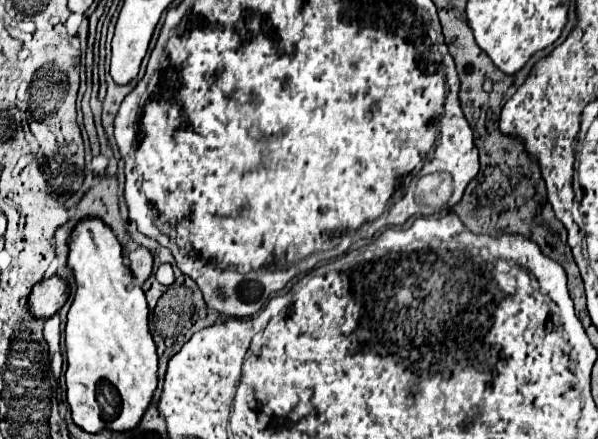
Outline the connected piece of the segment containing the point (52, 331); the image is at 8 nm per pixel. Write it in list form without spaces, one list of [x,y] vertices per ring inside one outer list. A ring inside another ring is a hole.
[[[53,315],[51,319],[45,321],[45,341],[49,345],[49,355],[51,355],[51,369],[53,369],[53,375],[59,379],[59,373],[61,373],[61,363],[63,363],[63,357],[61,357],[61,349],[59,349],[59,325],[61,325],[61,319],[59,315]]]

